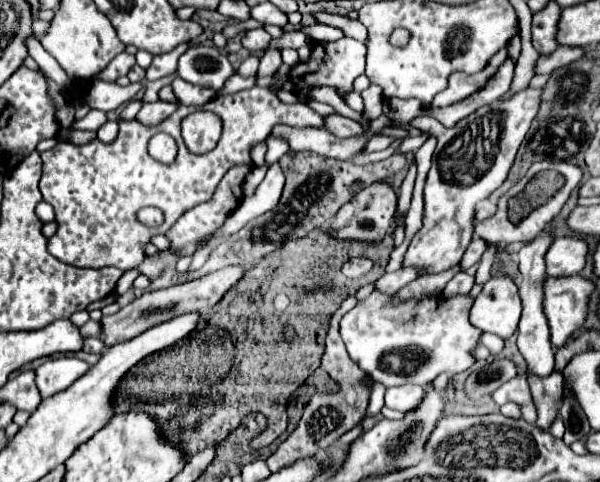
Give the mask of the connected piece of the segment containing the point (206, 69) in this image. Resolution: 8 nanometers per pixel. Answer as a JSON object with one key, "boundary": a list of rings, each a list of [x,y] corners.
{"boundary":[[[205,45],[189,47],[179,57],[179,65],[177,65],[177,75],[183,81],[209,87],[215,91],[219,91],[225,79],[229,79],[233,73],[235,71],[227,55],[221,53],[217,47],[205,47]]]}

